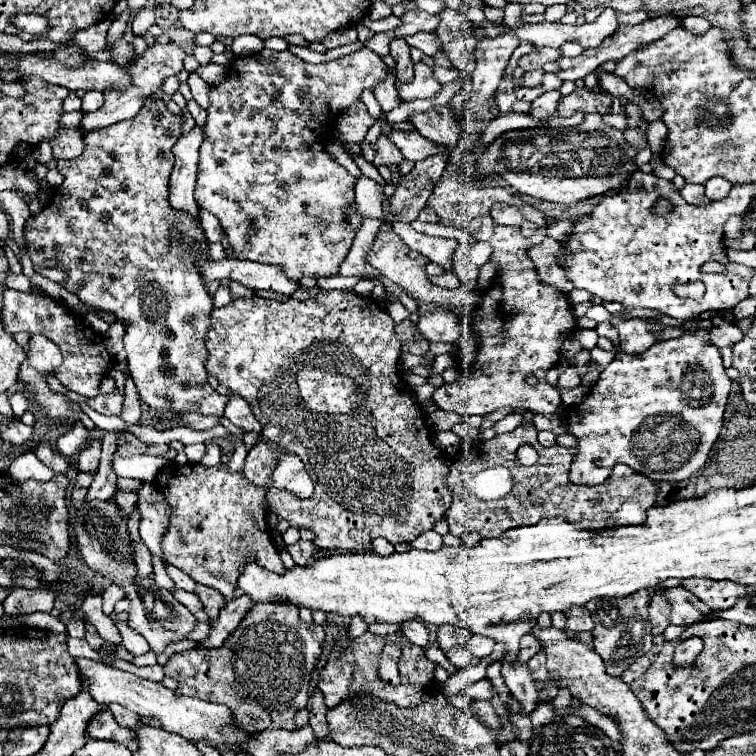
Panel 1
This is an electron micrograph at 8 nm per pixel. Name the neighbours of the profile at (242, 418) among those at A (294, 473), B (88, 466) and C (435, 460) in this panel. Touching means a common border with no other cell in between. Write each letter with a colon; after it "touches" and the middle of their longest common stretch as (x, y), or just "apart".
A: apart
B: apart
C: touches (257, 420)

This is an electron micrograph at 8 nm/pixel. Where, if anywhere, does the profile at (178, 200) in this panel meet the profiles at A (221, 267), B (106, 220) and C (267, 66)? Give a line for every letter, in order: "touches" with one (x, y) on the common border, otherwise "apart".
A: apart
B: touches (169, 179)
C: touches (197, 170)

